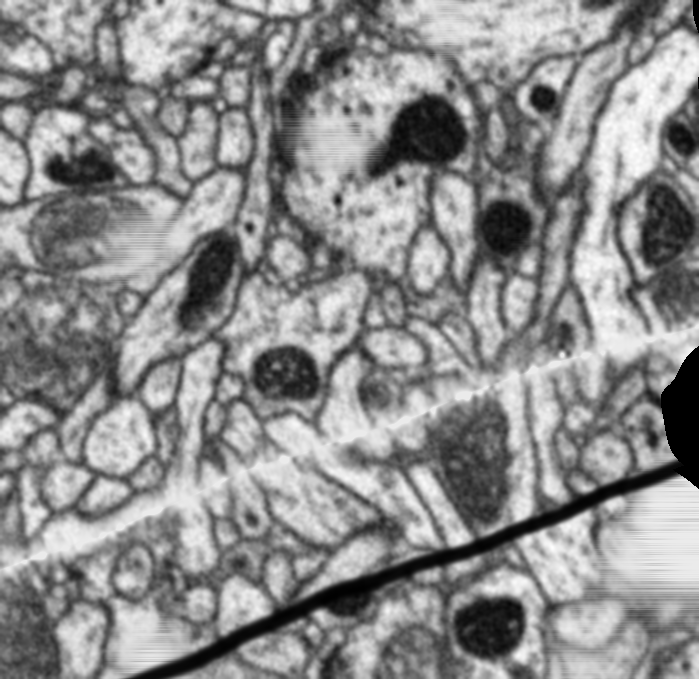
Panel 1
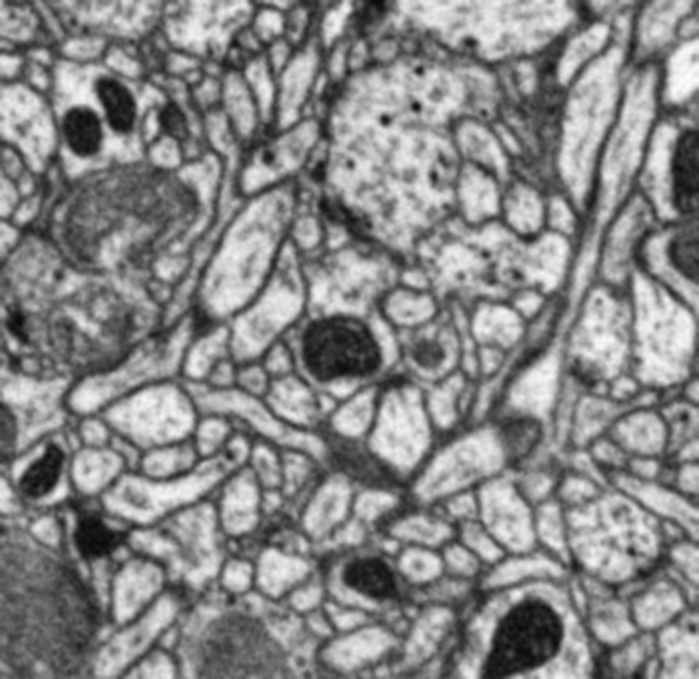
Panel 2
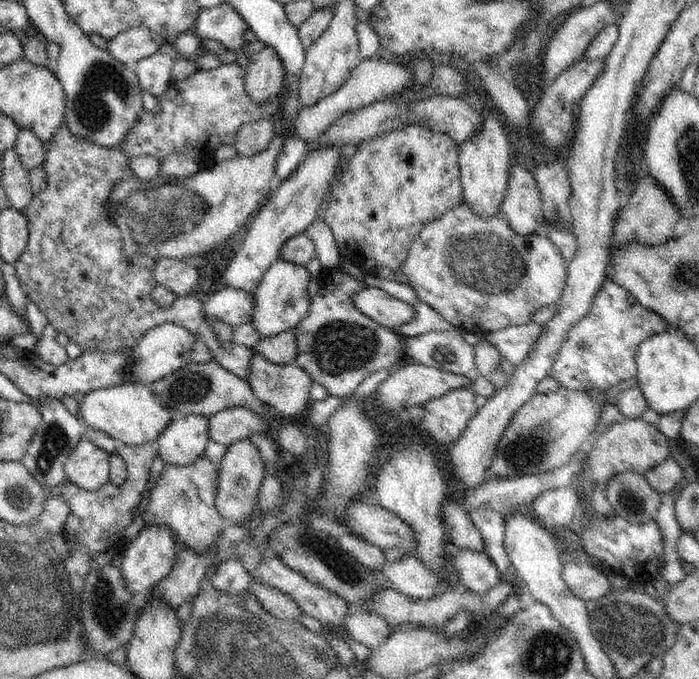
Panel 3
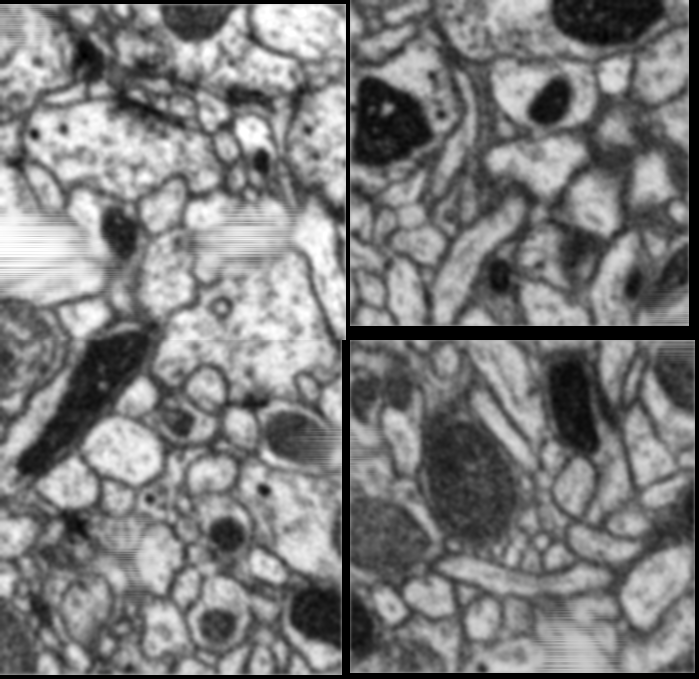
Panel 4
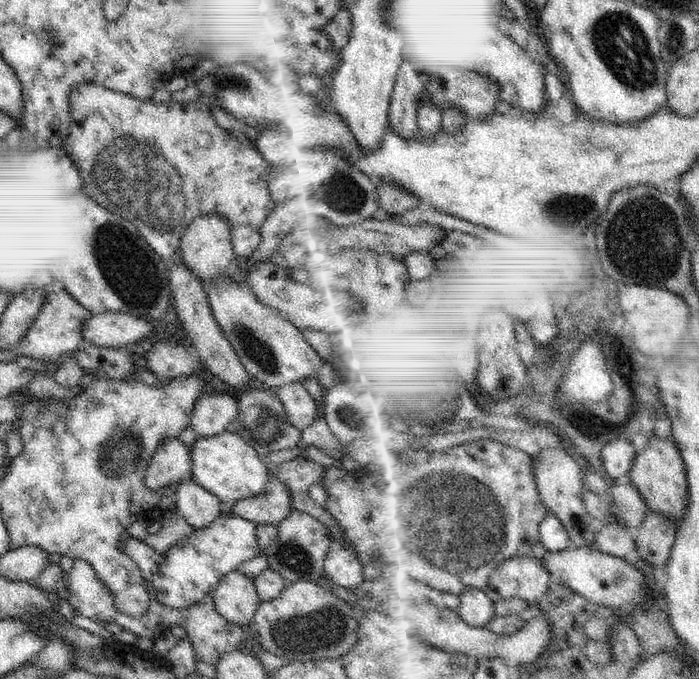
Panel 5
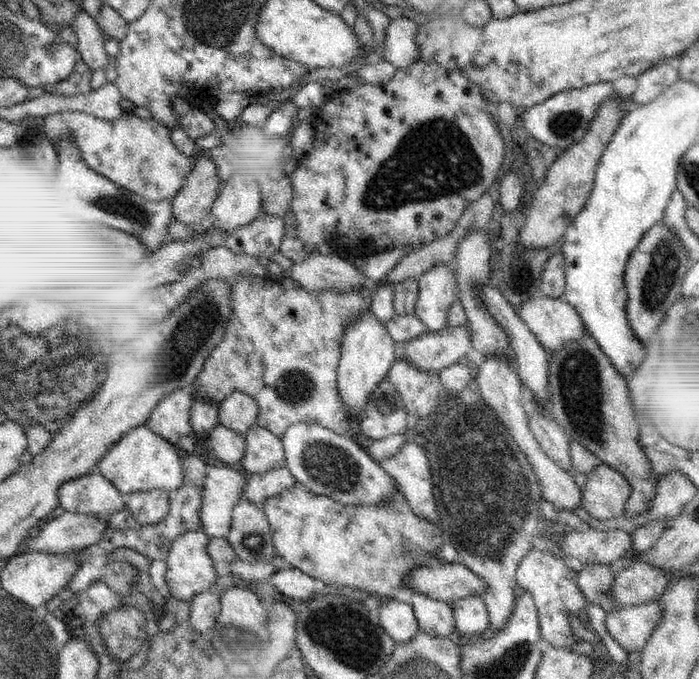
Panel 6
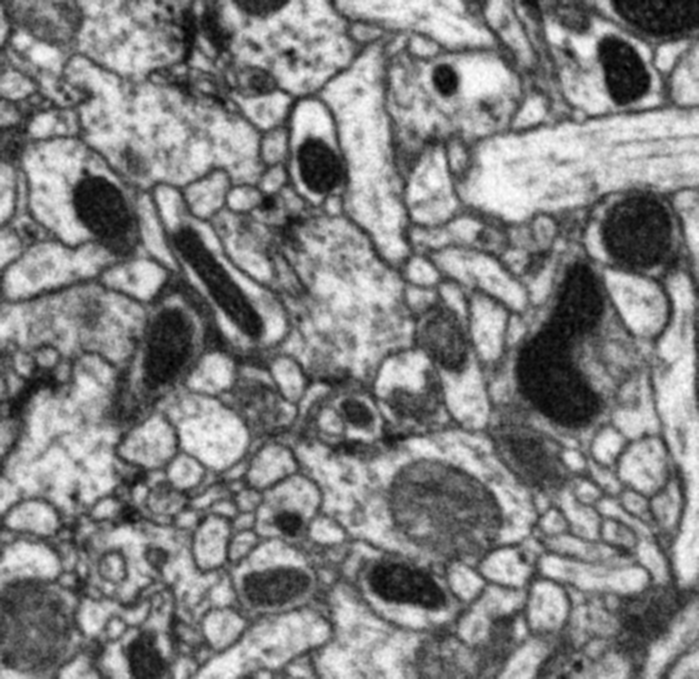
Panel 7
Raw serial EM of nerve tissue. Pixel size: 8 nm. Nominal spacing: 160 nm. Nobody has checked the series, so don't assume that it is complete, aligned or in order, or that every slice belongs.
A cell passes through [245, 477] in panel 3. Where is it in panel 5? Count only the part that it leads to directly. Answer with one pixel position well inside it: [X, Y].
[235, 599]

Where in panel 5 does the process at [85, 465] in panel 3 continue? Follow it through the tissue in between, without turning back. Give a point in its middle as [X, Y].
[171, 465]

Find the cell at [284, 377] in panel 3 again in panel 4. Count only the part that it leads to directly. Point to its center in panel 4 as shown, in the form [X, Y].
[239, 426]

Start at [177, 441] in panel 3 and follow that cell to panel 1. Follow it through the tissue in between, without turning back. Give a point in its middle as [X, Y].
[105, 493]

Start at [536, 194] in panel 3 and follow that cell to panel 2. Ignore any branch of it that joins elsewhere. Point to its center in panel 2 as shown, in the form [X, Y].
[524, 209]

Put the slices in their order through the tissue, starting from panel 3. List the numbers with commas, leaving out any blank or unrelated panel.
3, 2, 1, 6, 4, 7, 5

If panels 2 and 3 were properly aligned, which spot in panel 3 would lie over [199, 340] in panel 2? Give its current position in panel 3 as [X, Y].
[206, 339]

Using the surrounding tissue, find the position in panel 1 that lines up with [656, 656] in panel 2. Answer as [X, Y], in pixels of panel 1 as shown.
[611, 667]

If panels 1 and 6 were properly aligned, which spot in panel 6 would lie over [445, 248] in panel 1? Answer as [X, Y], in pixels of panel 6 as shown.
[461, 260]

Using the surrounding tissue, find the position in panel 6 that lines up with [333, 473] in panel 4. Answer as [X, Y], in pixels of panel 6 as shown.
[358, 491]

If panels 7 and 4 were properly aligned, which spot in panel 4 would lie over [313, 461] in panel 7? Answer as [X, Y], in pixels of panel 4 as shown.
[239, 480]

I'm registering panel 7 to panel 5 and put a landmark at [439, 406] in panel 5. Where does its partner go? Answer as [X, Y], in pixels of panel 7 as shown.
[422, 400]

